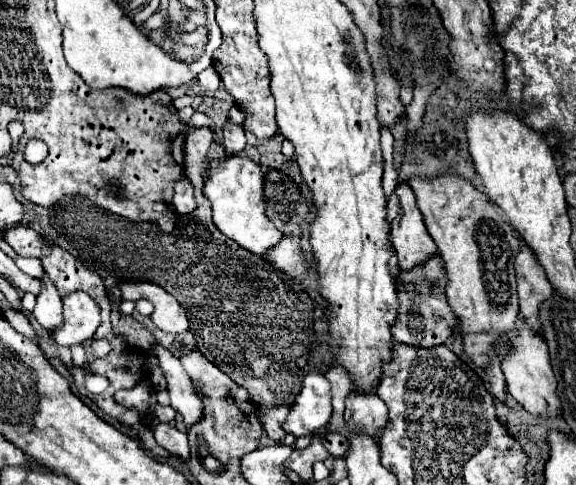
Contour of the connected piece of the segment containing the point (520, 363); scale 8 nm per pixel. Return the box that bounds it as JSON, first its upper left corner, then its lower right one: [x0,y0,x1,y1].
[502,317,560,419]

